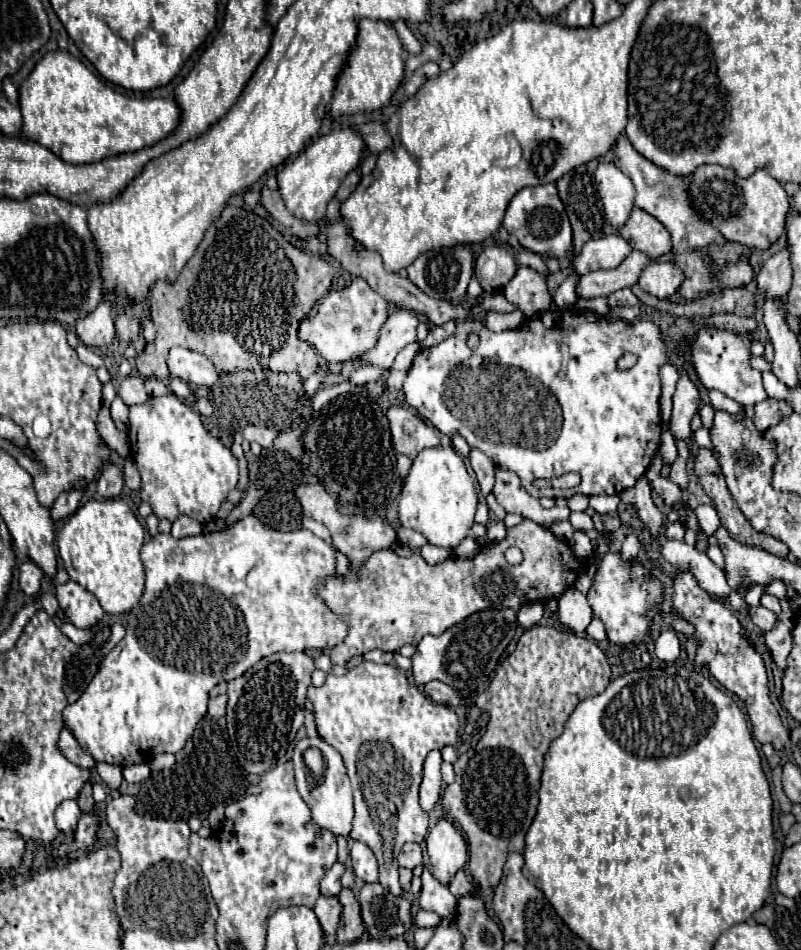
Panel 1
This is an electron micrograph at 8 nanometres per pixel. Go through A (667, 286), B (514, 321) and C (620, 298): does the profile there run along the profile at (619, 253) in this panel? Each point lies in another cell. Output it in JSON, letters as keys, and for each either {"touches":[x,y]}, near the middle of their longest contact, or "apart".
{"A":"apart","B":"apart","C":"apart"}

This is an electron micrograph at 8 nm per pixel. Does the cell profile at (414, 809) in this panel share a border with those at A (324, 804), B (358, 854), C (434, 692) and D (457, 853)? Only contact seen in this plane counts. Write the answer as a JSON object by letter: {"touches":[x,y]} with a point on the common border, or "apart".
{"A":{"touches":[347,777]},"B":{"touches":[373,853]},"C":{"touches":[433,700]},"D":{"touches":[427,834]}}

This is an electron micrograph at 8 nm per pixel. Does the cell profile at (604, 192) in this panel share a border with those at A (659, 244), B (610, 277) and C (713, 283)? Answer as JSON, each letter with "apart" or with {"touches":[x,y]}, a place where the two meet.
{"A":{"touches":[628,218]},"B":"apart","C":{"touches":[629,179]}}

